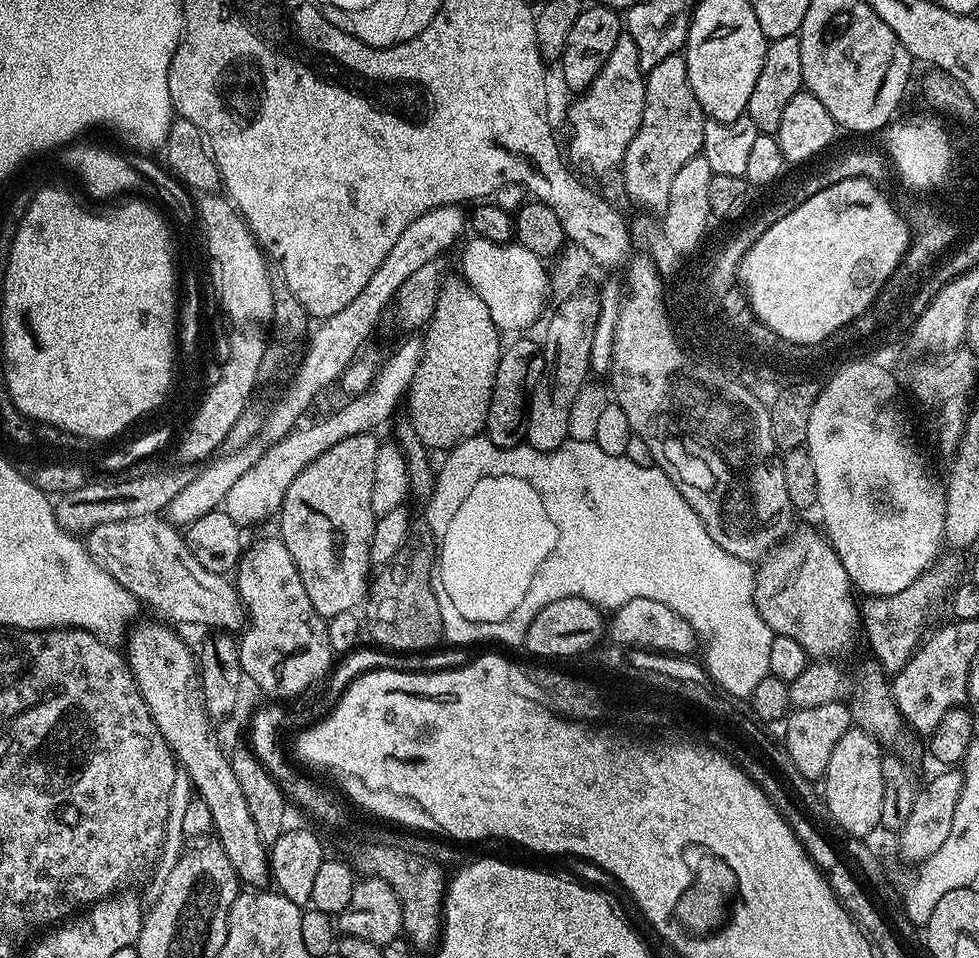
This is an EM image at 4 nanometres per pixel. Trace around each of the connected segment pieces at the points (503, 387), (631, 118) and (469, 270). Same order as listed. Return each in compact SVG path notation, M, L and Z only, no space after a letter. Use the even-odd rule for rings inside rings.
M516 338L512 345L505 347L500 354L498 370L492 387L490 410L486 435L494 446L499 448L518 448L526 436L528 426L528 403L532 400L532 392L541 382L546 372L544 353L541 345L528 338Z
M622 34L614 50L610 50L610 58L606 58L606 66L602 66L598 78L594 78L591 86L571 101L568 109L566 156L573 165L577 164L577 169L585 168L600 176L615 168L617 171L623 165L626 146L630 146L642 122L645 79L646 74L638 62L638 46L634 46L634 38Z
M479 238L469 241L464 248L464 257L460 260L461 266L464 267L463 279L478 294L478 298L486 302L490 318L494 318L501 333L527 333L524 331L540 315L545 315L544 303L547 302L548 296L550 297L550 272L548 268L544 269L545 261L517 242L495 244Z

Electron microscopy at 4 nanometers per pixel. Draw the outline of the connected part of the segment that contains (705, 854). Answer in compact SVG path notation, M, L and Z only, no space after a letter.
M694 842L694 848L682 848L678 854L682 860L682 866L688 874L688 888L682 892L678 900L674 900L670 920L682 928L684 936L690 940L712 940L716 936L722 936L736 920L738 908L744 904L742 886L736 868L714 848Z

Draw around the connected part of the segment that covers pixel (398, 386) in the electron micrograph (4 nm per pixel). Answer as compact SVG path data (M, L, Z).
M409 333L404 340L384 364L382 362L377 367L376 376L365 391L347 399L347 403L340 410L328 415L324 420L310 426L297 427L286 438L272 443L254 466L230 486L222 510L234 519L236 525L247 528L270 516L275 517L291 482L314 458L320 457L331 446L336 446L338 442L353 437L354 434L375 431L376 427L382 425L393 414L399 402L401 405L407 395L424 353L424 337L421 333Z

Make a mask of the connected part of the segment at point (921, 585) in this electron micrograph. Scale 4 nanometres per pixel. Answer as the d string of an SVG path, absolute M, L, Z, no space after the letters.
M948 560L937 562L931 568L925 570L917 580L910 582L910 586L906 586L906 590L898 590L898 594L882 595L867 597L860 606L861 609L861 629L864 639L866 638L869 648L872 650L879 667L890 674L899 672L906 666L906 662L911 658L912 653L916 651L921 643L922 635L920 631L928 624L928 619L932 616L932 611L939 606L940 603L945 603L946 597L956 587L960 576L960 564L956 560Z

